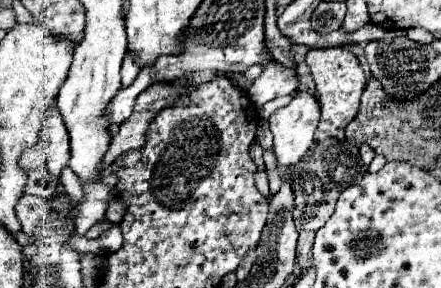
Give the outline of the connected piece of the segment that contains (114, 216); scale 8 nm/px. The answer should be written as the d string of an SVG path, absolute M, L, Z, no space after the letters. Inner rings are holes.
M116 195L116 197L108 203L106 219L108 219L110 223L120 223L122 217L124 217L124 213L126 213L126 205L124 205L124 201L118 201L118 195Z

